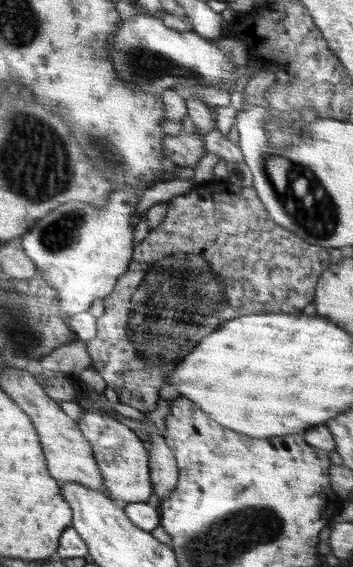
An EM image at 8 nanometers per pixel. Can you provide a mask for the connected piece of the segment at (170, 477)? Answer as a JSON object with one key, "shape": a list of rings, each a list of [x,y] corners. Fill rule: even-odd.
{"shape":[[[149,432],[151,439],[147,442],[148,454],[149,454],[149,467],[150,467],[150,480],[153,488],[153,495],[146,502],[151,507],[157,507],[159,509],[162,501],[175,490],[178,482],[178,465],[176,464],[175,456],[169,446],[166,444],[164,436]]]}

